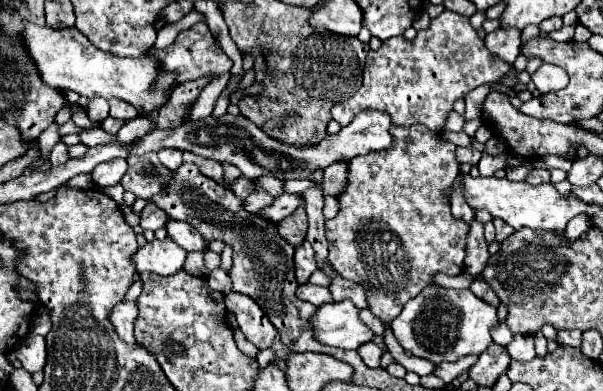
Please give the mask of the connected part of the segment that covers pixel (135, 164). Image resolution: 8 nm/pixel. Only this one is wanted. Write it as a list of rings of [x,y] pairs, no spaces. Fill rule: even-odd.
[[[156,154],[148,156],[128,156],[128,172],[122,176],[120,184],[124,190],[134,192],[138,198],[150,200],[154,194],[162,192],[164,184],[170,180],[172,172],[164,168]]]

